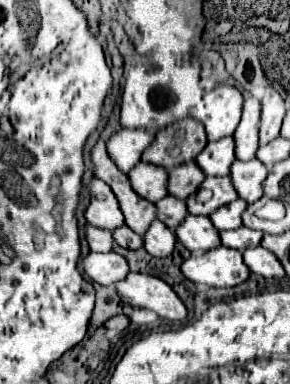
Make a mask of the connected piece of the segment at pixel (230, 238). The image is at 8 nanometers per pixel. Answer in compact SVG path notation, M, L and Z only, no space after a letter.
M242 226L242 228L236 228L236 230L220 232L218 236L220 236L220 242L222 242L224 246L236 248L236 250L244 250L244 248L254 248L254 246L258 246L264 234Z

